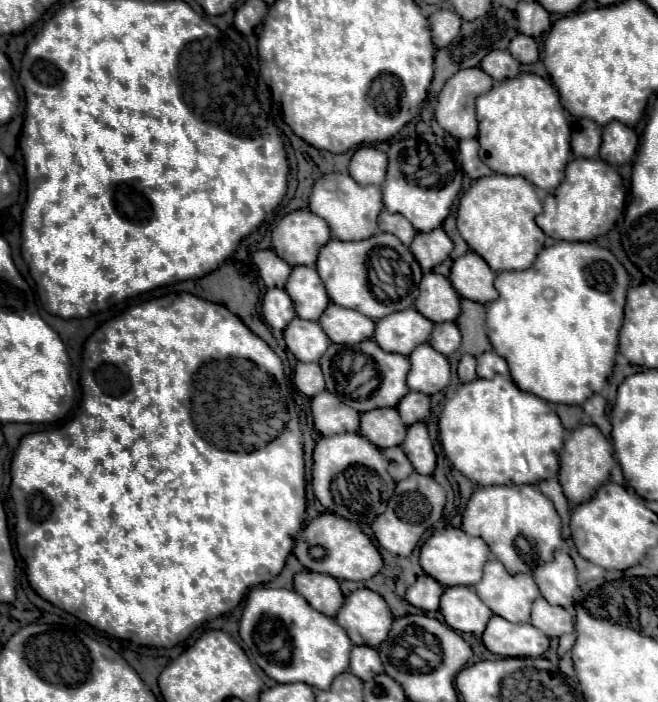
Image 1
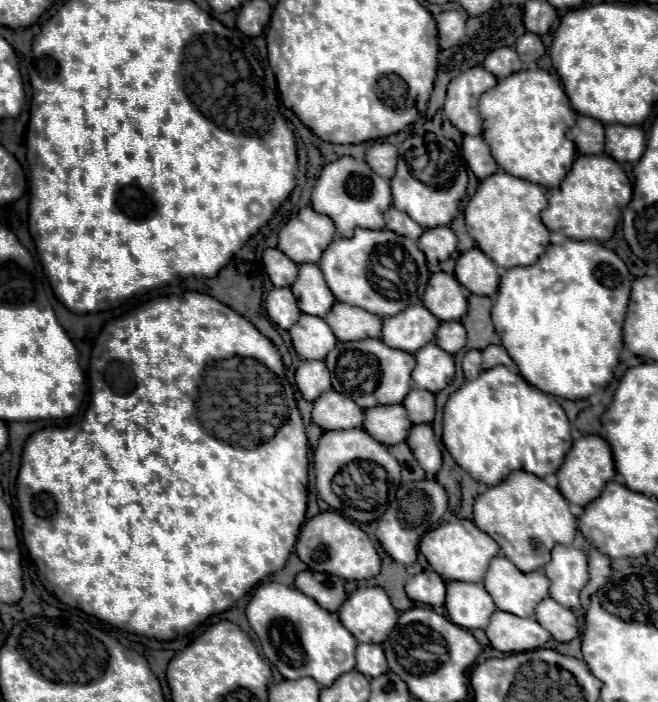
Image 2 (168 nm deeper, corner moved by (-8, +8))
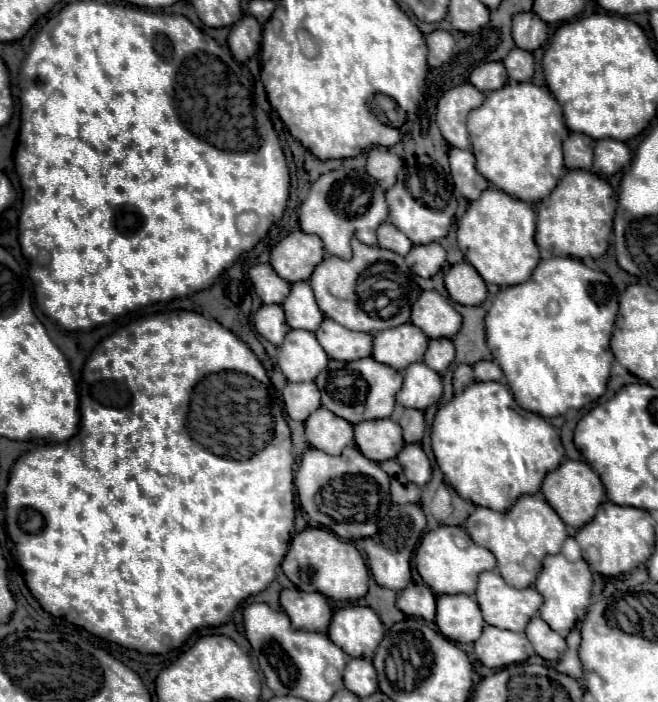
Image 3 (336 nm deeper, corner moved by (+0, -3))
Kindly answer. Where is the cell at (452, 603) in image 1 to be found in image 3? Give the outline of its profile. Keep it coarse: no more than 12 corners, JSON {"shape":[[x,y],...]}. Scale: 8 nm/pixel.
{"shape":[[470,595],[436,597],[436,625],[456,643],[484,629]]}

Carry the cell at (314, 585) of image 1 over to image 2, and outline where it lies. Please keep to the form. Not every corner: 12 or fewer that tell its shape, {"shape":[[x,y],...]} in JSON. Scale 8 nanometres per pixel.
{"shape":[[306,570],[294,586],[328,612],[346,600],[344,580]]}

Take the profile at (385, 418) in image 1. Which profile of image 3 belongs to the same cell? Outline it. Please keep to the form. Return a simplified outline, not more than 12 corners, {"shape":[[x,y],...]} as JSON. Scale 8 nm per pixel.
{"shape":[[392,419],[354,425],[356,447],[372,461],[394,459],[404,447]]}

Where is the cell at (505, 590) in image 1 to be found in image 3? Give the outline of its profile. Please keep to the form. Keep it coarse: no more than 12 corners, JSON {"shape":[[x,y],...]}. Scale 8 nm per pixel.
{"shape":[[498,571],[478,575],[484,621],[522,633],[542,595],[510,587]]}

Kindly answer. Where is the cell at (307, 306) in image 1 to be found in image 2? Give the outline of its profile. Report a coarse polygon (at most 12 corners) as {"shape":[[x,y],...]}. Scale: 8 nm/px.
{"shape":[[300,264],[292,292],[304,314],[324,318],[334,296],[316,264]]}

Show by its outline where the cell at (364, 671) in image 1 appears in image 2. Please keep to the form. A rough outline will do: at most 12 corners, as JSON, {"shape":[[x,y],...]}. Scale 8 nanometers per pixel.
{"shape":[[358,644],[356,670],[368,678],[388,672],[378,644]]}

